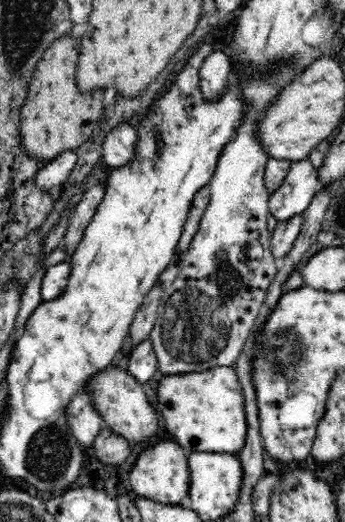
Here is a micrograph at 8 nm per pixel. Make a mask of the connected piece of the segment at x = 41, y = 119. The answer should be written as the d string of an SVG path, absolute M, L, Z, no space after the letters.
M60 38L54 42L54 46L50 46L44 54L44 58L40 60L40 64L34 70L34 78L30 80L30 90L26 102L22 106L20 113L20 143L24 147L26 154L38 160L40 165L54 160L58 154L65 151L73 151L79 148L94 133L94 128L98 126L98 121L102 118L104 92L82 93L78 89L76 83L78 50L74 48L78 44L76 38Z

